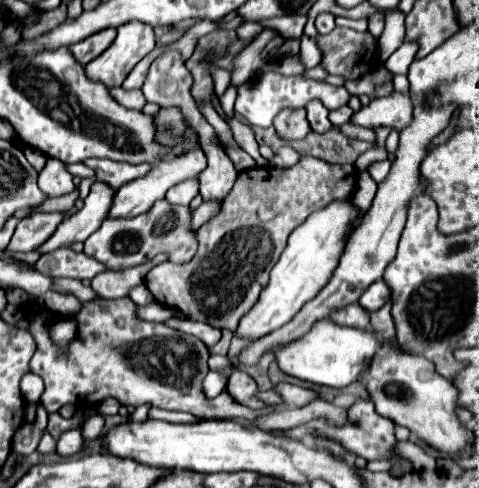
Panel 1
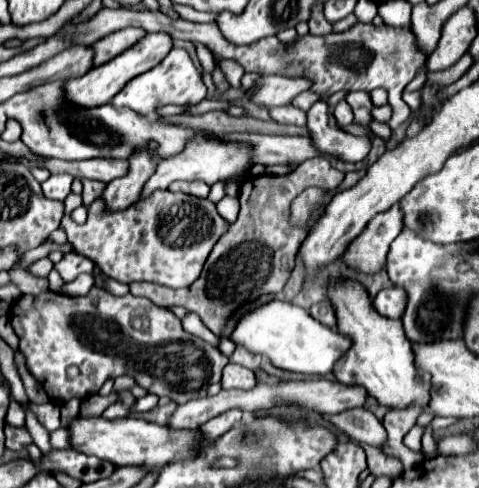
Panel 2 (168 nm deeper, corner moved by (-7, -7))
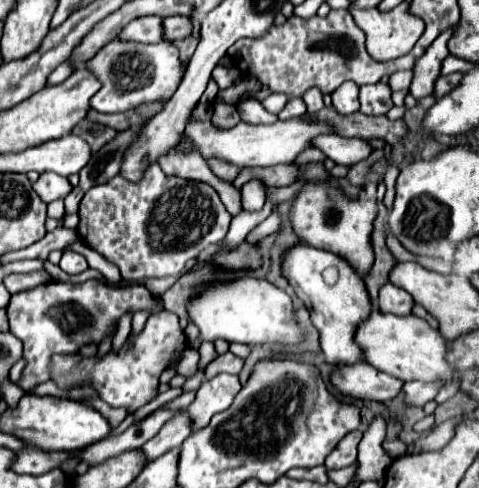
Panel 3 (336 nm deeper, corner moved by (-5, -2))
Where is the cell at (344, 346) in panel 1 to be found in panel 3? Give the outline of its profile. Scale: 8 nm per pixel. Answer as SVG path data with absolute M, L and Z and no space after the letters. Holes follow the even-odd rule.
M250 276L236 278L230 282L208 282L202 292L188 298L186 310L190 320L200 330L200 336L190 342L194 350L198 350L202 342L214 342L218 338L244 344L280 342L284 346L294 346L304 336L304 330L294 320L290 296L272 286L270 282L256 280Z

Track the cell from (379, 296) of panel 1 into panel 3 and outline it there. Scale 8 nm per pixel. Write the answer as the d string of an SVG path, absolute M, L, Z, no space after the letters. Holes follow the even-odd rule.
M386 282L380 288L378 308L382 312L390 312L390 314L396 314L396 316L406 316L406 314L412 312L414 300L412 300L412 296L406 290L402 290L402 288L392 286L390 282Z

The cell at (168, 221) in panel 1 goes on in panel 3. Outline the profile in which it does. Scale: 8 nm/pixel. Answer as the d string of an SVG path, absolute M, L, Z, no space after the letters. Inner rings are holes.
M148 162L148 166L144 168L144 178L140 178L138 182L130 182L118 174L106 184L92 186L80 202L78 216L78 236L90 248L98 250L110 262L114 262L120 268L124 280L144 280L180 274L186 264L196 258L206 246L218 244L226 236L228 224L232 220L210 184L166 176L158 162Z

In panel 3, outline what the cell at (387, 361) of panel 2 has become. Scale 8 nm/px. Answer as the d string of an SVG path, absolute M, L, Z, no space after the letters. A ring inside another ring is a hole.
M296 244L288 248L280 260L282 276L294 288L296 296L304 302L304 306L310 306L310 320L320 332L320 346L326 362L354 364L362 352L354 342L354 332L372 310L364 280L346 264L346 260L332 252L312 248L310 244ZM326 270L332 274L324 274Z

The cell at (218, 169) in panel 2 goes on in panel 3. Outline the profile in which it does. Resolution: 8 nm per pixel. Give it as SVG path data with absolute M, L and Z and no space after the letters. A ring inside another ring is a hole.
M210 78L198 106L192 112L192 122L186 126L188 138L194 142L194 146L200 150L200 154L204 158L216 156L216 158L222 158L226 162L236 164L238 168L292 164L300 152L312 148L312 140L318 134L334 134L334 130L330 130L330 126L322 126L322 122L306 122L304 116L292 118L286 122L278 120L276 124L270 124L270 126L252 126L246 122L238 122L236 126L232 126L228 130L220 130L210 122L210 118L212 118L212 96L216 96L216 92L218 92L218 84L214 82L214 78Z

